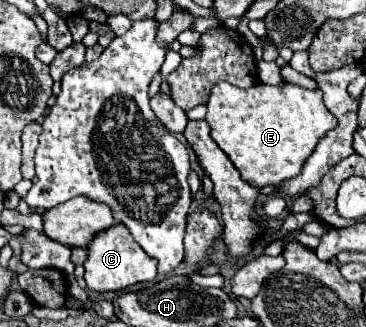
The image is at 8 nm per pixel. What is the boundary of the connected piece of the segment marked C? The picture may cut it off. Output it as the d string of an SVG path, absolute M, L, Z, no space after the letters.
M120 223L94 235L94 239L88 245L88 257L84 261L84 269L86 269L84 273L86 285L96 293L122 291L128 285L152 281L156 277L156 261L148 257L138 243L132 241L128 229Z

